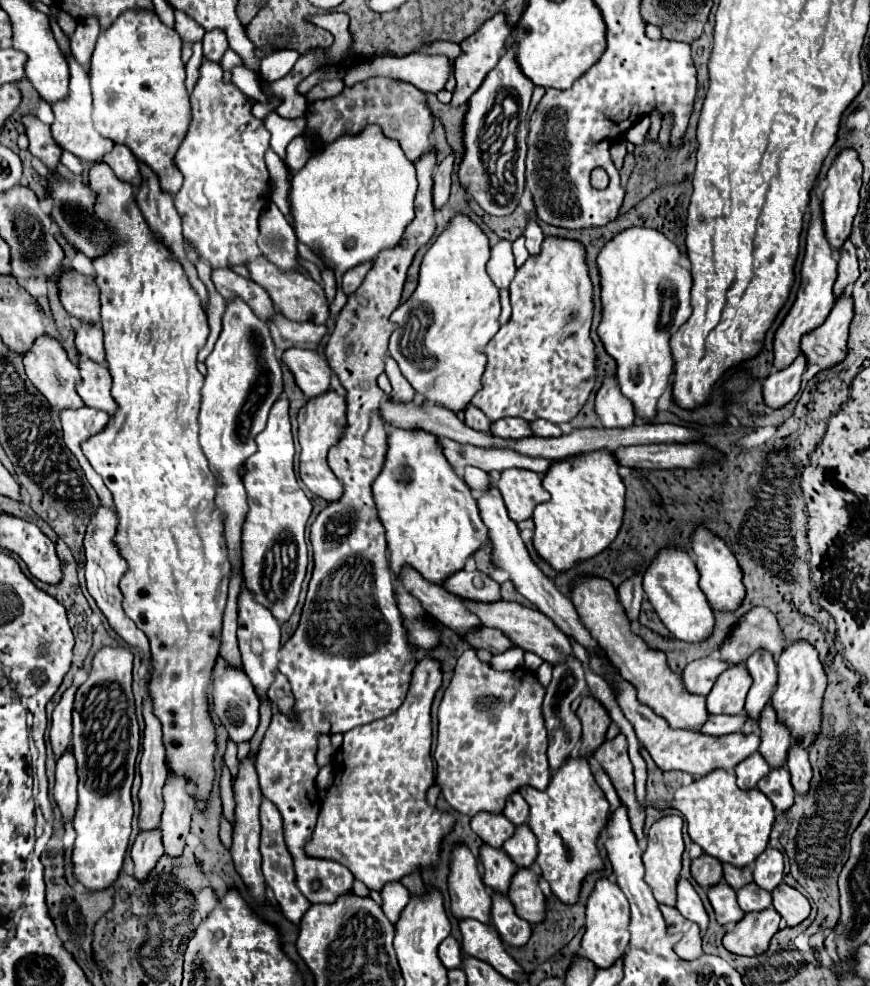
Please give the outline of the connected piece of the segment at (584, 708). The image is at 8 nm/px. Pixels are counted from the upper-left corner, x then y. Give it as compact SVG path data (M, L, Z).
M584 696L580 708L576 710L582 722L582 756L588 760L600 744L604 744L604 736L610 726L610 716L604 706L594 696Z

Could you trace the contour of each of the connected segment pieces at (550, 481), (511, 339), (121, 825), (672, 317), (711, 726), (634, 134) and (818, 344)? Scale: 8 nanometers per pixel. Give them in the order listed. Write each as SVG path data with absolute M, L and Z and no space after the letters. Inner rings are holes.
M608 450L558 460L542 484L552 498L534 510L534 550L556 572L572 570L578 562L594 558L616 540L626 508L626 486L618 474L618 462Z
M544 238L540 256L528 258L510 284L512 316L506 326L490 340L488 368L484 372L484 388L474 396L472 404L480 408L492 422L508 416L524 418L528 422L544 418L552 424L570 422L586 404L596 382L596 352L590 340L592 324L592 282L588 276L584 246L576 240Z
M104 646L92 658L88 680L74 700L72 754L78 770L78 810L74 816L76 842L72 848L72 874L90 892L110 888L124 862L134 816L130 788L140 748L138 722L132 696L132 652L120 646Z
M626 228L604 244L596 258L602 302L598 336L616 360L616 376L606 376L596 394L596 414L606 428L632 426L632 402L638 416L652 418L658 398L670 386L674 362L668 340L690 316L692 290L692 274L678 260L678 246L652 228Z
M710 716L704 726L700 728L704 734L712 736L724 736L724 734L734 734L740 732L742 724L746 722L746 716Z
M642 118L642 120L638 120L638 124L632 126L632 130L628 130L626 140L628 140L630 144L634 144L634 146L642 144L642 142L646 140L646 136L648 136L648 128L650 128L650 118Z
M840 296L826 322L802 338L802 352L806 356L808 366L816 364L822 370L828 370L846 358L848 354L846 340L852 314L854 314L852 298Z

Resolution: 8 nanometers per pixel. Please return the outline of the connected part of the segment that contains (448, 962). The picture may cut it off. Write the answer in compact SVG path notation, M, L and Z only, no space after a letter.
M448 936L442 944L440 944L440 960L442 964L452 970L452 968L460 968L462 964L462 950L460 950L460 944L456 942L456 938Z

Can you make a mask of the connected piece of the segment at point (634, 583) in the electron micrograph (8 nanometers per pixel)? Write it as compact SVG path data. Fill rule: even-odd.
M634 574L632 578L628 578L622 586L620 586L620 602L626 610L626 616L630 622L638 620L640 616L640 604L642 604L642 596L644 596L644 590L642 590L642 576L640 574Z

